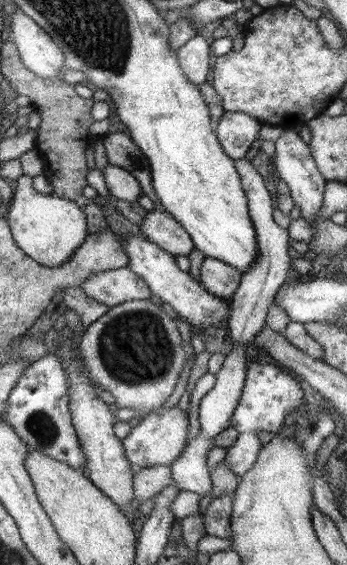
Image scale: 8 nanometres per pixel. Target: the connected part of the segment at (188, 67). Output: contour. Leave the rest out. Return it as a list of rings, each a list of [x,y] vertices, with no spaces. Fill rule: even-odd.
[[[197,35],[178,50],[179,64],[185,76],[194,84],[202,85],[209,72],[209,43]]]

